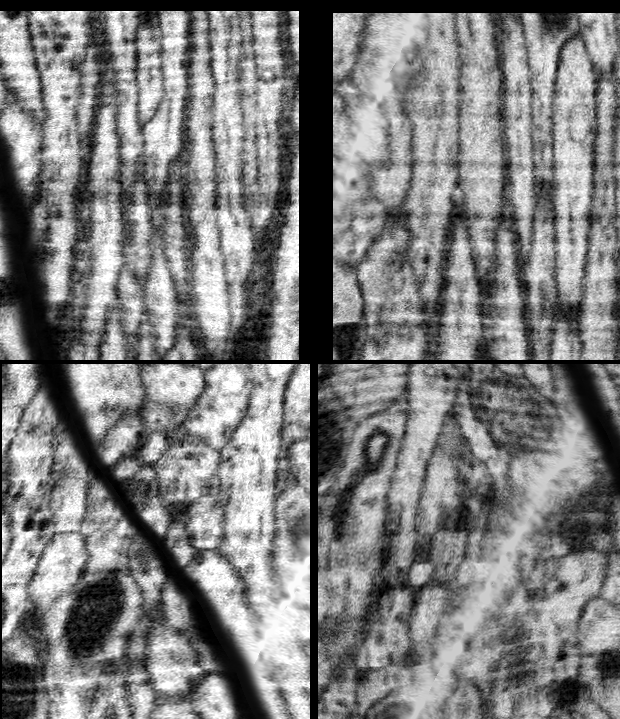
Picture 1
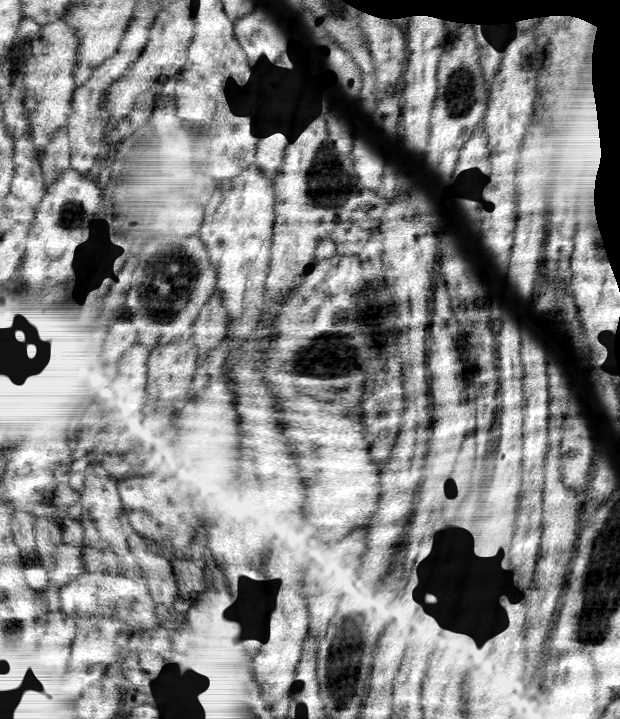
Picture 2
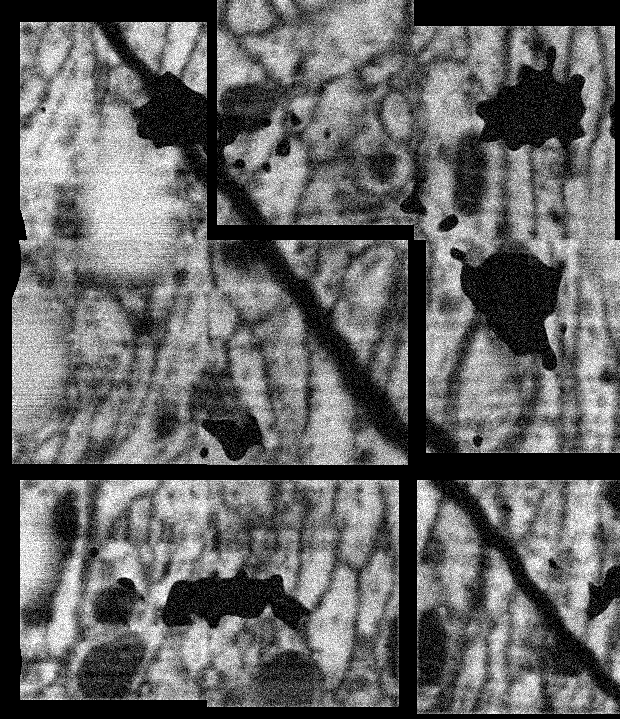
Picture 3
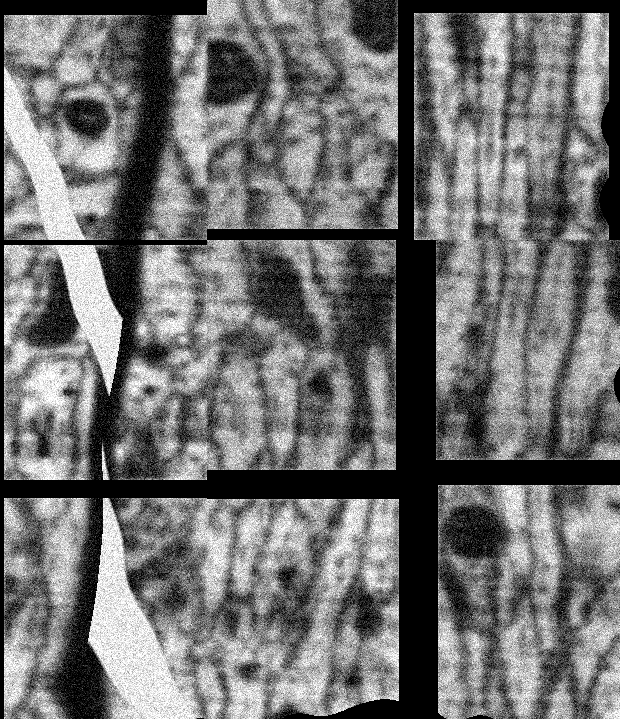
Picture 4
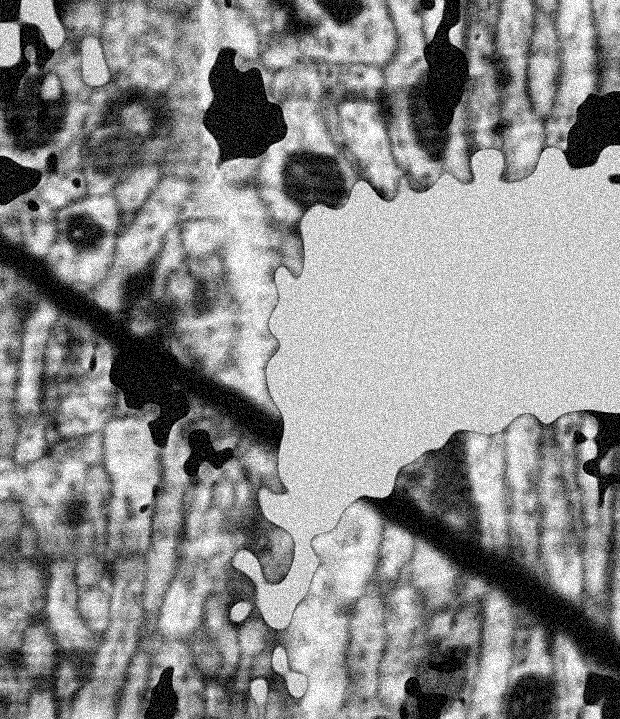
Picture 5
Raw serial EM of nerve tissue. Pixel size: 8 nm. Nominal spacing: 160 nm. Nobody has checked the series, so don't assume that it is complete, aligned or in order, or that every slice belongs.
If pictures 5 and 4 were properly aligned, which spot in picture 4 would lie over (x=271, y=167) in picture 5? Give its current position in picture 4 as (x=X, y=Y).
(x=193, y=80)

